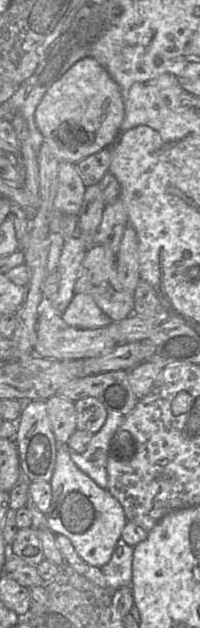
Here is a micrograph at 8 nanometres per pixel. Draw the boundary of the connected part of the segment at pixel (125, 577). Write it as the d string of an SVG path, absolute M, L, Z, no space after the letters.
M120 542L110 561L101 567L108 582L108 588L130 587L132 582L132 563L134 547Z

